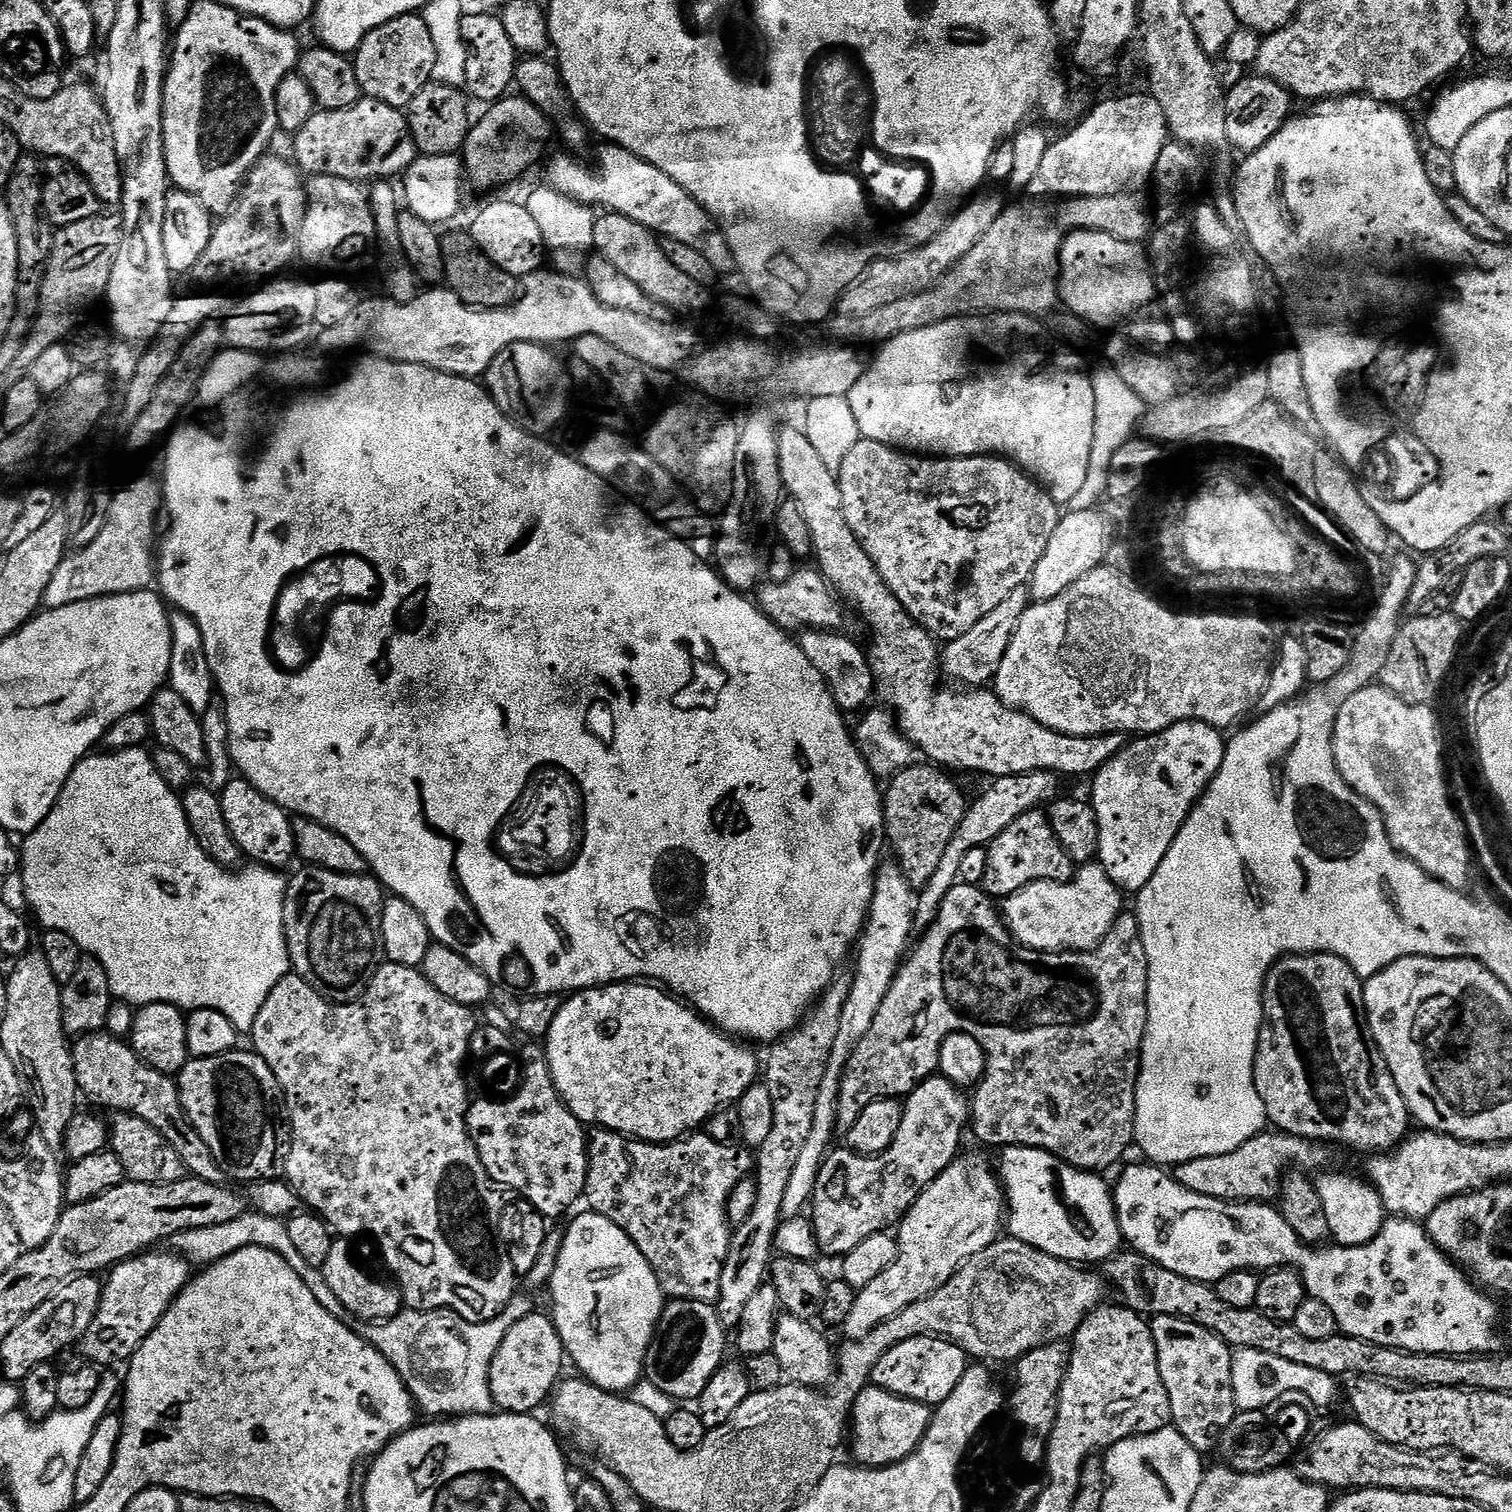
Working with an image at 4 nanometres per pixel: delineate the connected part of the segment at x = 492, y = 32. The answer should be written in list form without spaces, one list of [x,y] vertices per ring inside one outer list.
[[[469,11],[462,18],[462,42],[466,46],[466,88],[471,99],[485,100],[488,106],[505,99],[509,95],[508,87],[513,87],[516,78],[518,53],[514,42],[506,35],[506,26],[502,26],[499,15]]]

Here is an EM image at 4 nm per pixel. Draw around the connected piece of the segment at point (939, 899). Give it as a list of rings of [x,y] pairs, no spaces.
[[[1027,772],[997,776],[989,783],[992,785],[973,804],[971,801],[967,805],[954,838],[950,838],[950,846],[946,846],[946,854],[942,854],[942,862],[938,862],[938,870],[934,870],[934,878],[930,878],[930,882],[922,885],[915,897],[914,924],[917,929],[927,930],[935,922],[946,894],[950,894],[952,887],[960,880],[962,858],[966,858],[970,850],[991,844],[993,838],[1000,836],[1002,830],[1006,830],[1006,826],[1010,826],[1010,822],[1014,822],[1022,814],[1037,811],[1044,806],[1040,804],[1047,805],[1055,801],[1058,796],[1056,791],[1060,788],[1059,782],[1061,783],[1057,773],[1054,772]]]

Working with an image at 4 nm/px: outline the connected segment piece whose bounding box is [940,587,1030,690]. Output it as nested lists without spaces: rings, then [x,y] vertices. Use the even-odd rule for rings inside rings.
[[[1027,587],[1014,590],[998,610],[990,610],[974,630],[966,630],[958,638],[947,641],[943,645],[940,666],[945,677],[957,680],[957,685],[967,686],[972,690],[980,690],[985,686],[991,685],[996,679],[998,666],[1002,666],[1002,658],[1012,641],[1014,630],[1022,618],[1022,614],[1030,606],[1030,592]]]

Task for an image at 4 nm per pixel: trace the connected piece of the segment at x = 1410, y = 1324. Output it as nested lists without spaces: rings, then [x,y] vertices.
[[[1151,1162],[1144,1164],[1132,1164],[1120,1176],[1120,1181],[1114,1184],[1114,1199],[1116,1201],[1116,1215],[1120,1217],[1120,1235],[1125,1241],[1128,1240],[1133,1249],[1141,1252],[1147,1260],[1153,1264],[1161,1264],[1166,1270],[1174,1270],[1174,1274],[1182,1274],[1191,1280],[1197,1280],[1203,1284],[1215,1285],[1216,1281],[1226,1278],[1226,1274],[1235,1272],[1247,1272],[1249,1270],[1271,1270],[1283,1268],[1285,1265],[1296,1269],[1300,1277],[1304,1279],[1305,1293],[1311,1299],[1326,1302],[1330,1306],[1330,1311],[1334,1313],[1336,1327],[1345,1336],[1362,1338],[1366,1342],[1374,1342],[1378,1346],[1387,1348],[1400,1348],[1404,1352],[1425,1352],[1426,1354],[1446,1354],[1447,1356],[1471,1356],[1473,1354],[1492,1354],[1497,1351],[1500,1344],[1500,1336],[1496,1333],[1496,1323],[1500,1320],[1500,1308],[1491,1300],[1493,1297],[1487,1291],[1481,1290],[1465,1273],[1457,1267],[1453,1261],[1449,1260],[1440,1247],[1434,1241],[1429,1240],[1428,1233],[1423,1223],[1407,1218],[1385,1219],[1382,1230],[1370,1242],[1366,1242],[1357,1248],[1342,1248],[1331,1246],[1313,1246],[1300,1239],[1300,1235],[1286,1222],[1286,1218],[1280,1213],[1279,1207],[1268,1202],[1233,1202],[1230,1200],[1219,1200],[1218,1198],[1206,1198],[1202,1194],[1194,1194],[1186,1190],[1180,1181],[1168,1176],[1163,1167]]]

